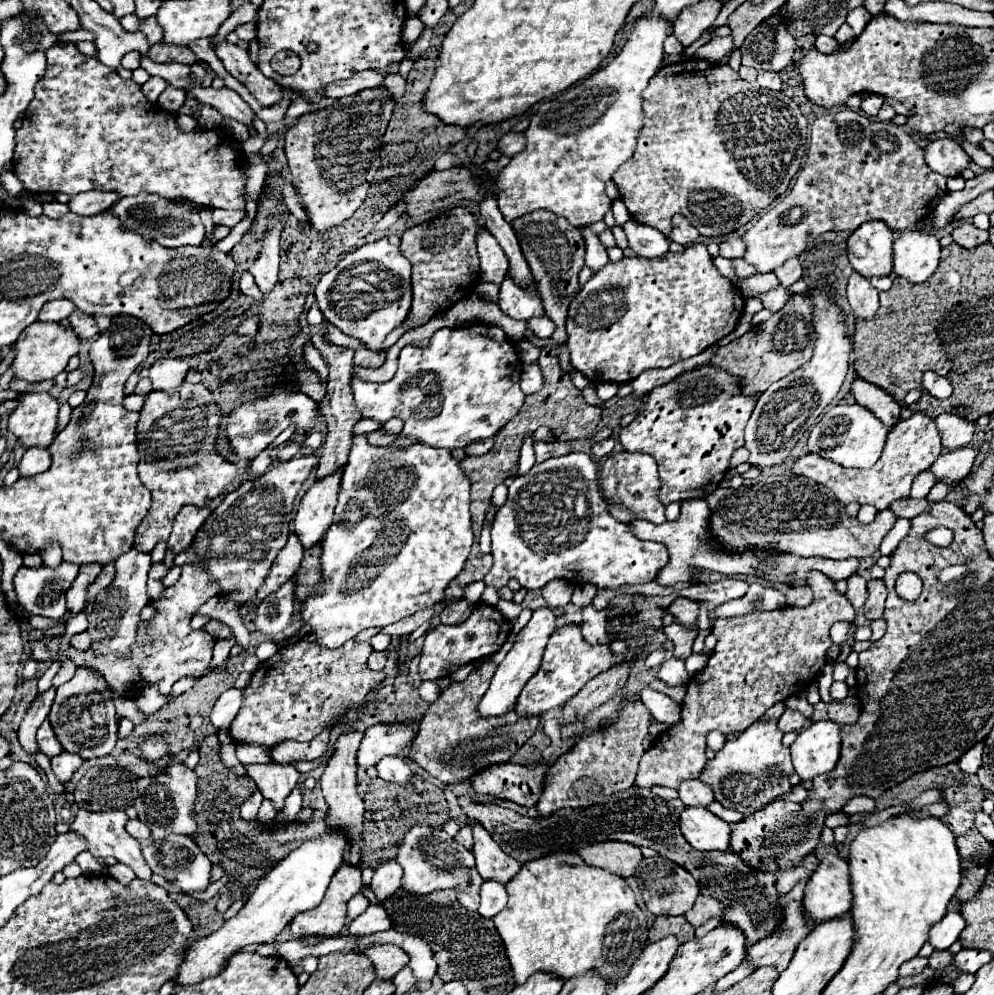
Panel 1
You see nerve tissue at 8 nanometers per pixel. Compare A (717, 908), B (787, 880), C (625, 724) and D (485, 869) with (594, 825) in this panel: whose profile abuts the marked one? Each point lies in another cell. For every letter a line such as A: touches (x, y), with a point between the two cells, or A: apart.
A: touches (719, 900)
B: touches (775, 886)
C: touches (586, 806)
D: touches (496, 842)

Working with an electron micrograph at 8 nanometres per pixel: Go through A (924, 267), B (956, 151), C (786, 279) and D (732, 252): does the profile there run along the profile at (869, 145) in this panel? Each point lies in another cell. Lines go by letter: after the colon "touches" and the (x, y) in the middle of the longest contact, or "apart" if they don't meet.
A: touches (905, 228)
B: touches (929, 165)
C: touches (785, 261)
D: touches (746, 246)

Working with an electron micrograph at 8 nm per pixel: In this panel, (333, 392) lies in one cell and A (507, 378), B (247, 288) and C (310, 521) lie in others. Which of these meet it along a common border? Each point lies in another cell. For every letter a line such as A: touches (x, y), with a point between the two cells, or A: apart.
A: touches (353, 398)
B: apart
C: touches (329, 474)

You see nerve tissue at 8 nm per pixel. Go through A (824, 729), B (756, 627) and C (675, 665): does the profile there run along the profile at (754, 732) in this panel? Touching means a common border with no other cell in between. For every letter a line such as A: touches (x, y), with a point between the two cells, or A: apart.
A: touches (791, 761)
B: touches (743, 729)
C: apart

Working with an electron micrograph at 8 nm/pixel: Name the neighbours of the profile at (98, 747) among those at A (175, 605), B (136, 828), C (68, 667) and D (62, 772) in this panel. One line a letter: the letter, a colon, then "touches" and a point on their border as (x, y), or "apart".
A: touches (106, 681)
B: apart
C: touches (68, 680)
D: touches (75, 754)

